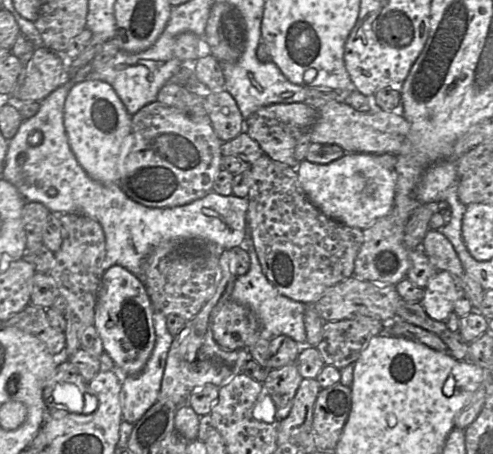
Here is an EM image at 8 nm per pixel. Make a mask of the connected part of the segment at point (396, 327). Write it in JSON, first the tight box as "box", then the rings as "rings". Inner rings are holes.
{"box":[381,316,447,352],"rings":[[[397,316],[392,319],[386,319],[383,321],[383,324],[384,330],[381,335],[408,338],[424,344],[431,349],[440,352],[447,352],[446,344],[438,335],[414,324],[408,323]]]}

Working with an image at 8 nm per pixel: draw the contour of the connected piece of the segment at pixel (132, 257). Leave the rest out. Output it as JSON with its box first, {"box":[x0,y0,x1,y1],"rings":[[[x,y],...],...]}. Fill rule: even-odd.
{"box":[2,63,248,281],"rings":[[[91,63],[70,74],[70,79],[40,101],[38,112],[31,118],[23,120],[16,135],[9,141],[4,161],[2,176],[13,184],[27,202],[39,202],[54,214],[71,214],[89,217],[97,221],[105,235],[106,255],[103,269],[113,265],[126,268],[141,281],[141,273],[146,258],[152,251],[165,241],[187,241],[203,239],[221,249],[240,247],[245,238],[248,199],[234,195],[223,196],[213,191],[191,203],[170,207],[151,208],[131,200],[116,183],[102,183],[91,178],[78,163],[74,156],[64,127],[64,104],[71,88],[84,80],[93,70]]]}

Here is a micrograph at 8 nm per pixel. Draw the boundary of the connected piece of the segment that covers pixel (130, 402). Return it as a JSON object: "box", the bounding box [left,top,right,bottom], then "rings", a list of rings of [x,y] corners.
{"box":[120,312,173,424],"rings":[[[153,312],[155,345],[143,370],[133,376],[123,376],[120,391],[122,419],[135,424],[158,400],[167,355],[173,336],[166,326],[166,316]]]}

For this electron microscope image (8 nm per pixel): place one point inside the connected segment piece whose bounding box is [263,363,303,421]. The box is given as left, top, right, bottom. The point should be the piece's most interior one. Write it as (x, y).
(281, 384)

